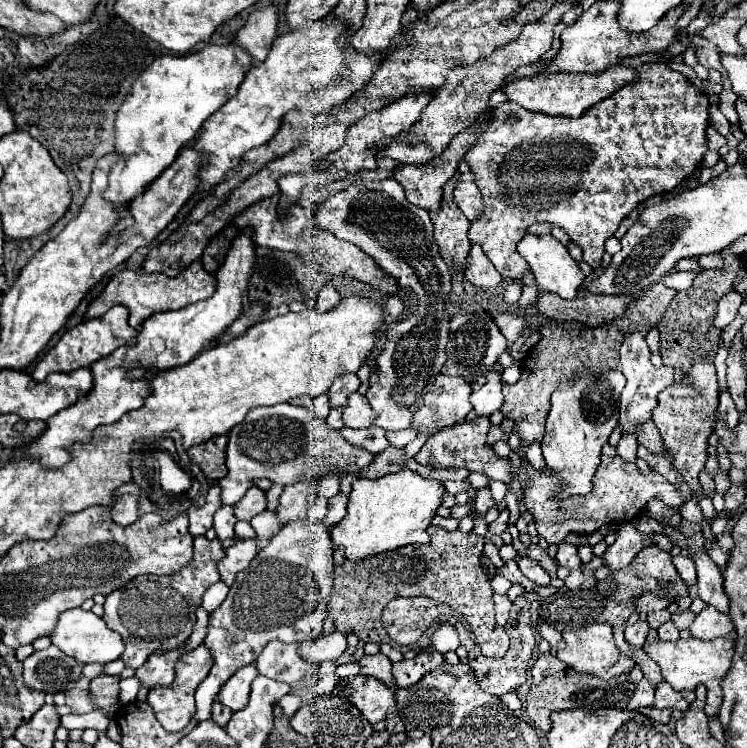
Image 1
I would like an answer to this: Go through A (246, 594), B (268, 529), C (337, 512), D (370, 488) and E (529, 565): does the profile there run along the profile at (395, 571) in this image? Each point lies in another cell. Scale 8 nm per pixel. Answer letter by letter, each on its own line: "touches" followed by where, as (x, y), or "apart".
A: touches (332, 585)
B: apart
C: apart
D: touches (393, 550)
E: apart

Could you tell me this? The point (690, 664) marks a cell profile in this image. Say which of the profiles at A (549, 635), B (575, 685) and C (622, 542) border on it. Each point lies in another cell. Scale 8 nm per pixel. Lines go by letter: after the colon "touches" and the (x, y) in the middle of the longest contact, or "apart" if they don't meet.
A: apart
B: apart
C: apart

